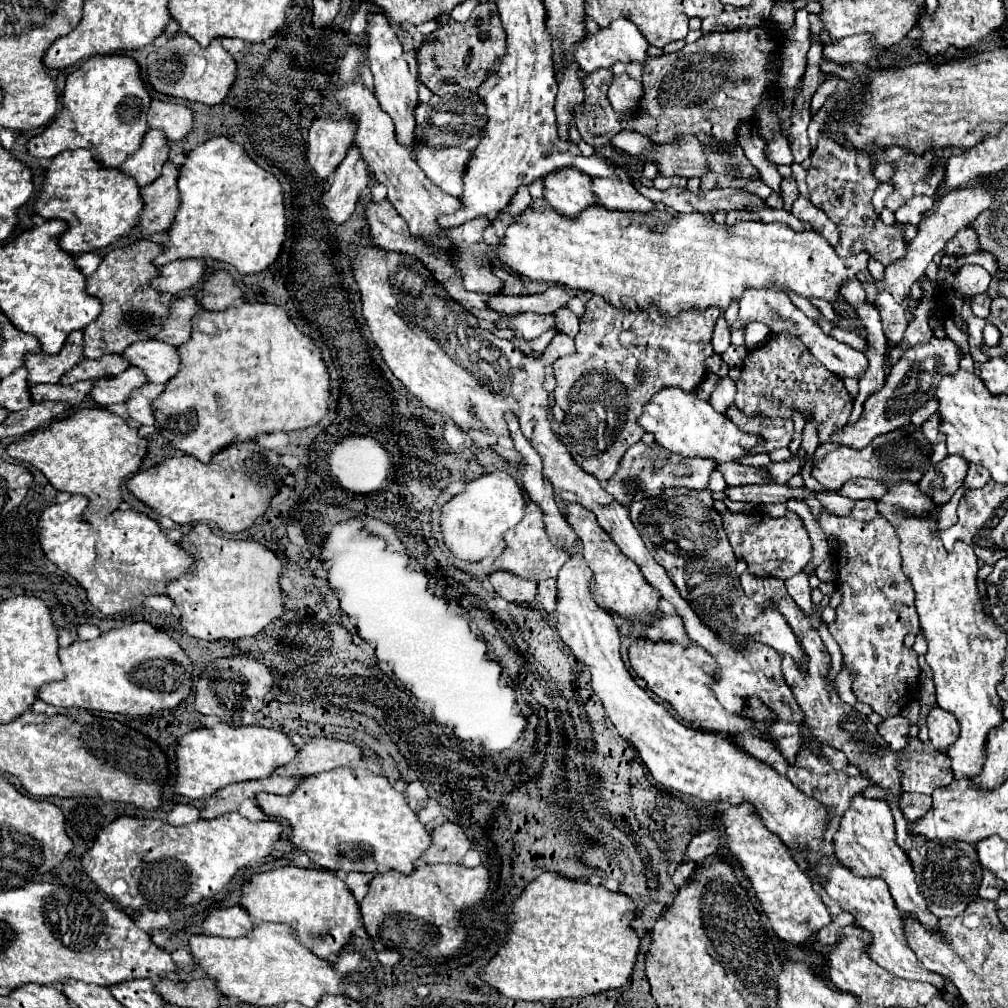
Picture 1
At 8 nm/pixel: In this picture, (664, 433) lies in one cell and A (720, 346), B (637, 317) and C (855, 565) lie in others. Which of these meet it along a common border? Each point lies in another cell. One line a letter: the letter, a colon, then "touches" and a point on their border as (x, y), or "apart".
A: apart
B: touches (651, 399)
C: apart

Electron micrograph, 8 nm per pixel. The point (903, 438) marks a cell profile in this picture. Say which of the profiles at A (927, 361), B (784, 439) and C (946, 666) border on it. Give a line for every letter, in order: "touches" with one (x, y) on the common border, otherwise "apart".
A: touches (872, 440)
B: apart
C: touches (901, 481)

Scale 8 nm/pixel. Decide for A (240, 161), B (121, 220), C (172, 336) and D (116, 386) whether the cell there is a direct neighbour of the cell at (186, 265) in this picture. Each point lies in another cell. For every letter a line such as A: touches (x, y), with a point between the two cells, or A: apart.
A: touches (179, 259)
B: apart
C: touches (182, 293)
D: apart

